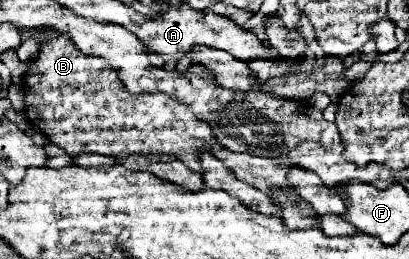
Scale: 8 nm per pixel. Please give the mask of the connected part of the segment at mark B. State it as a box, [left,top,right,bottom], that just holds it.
[23,36,215,172]

